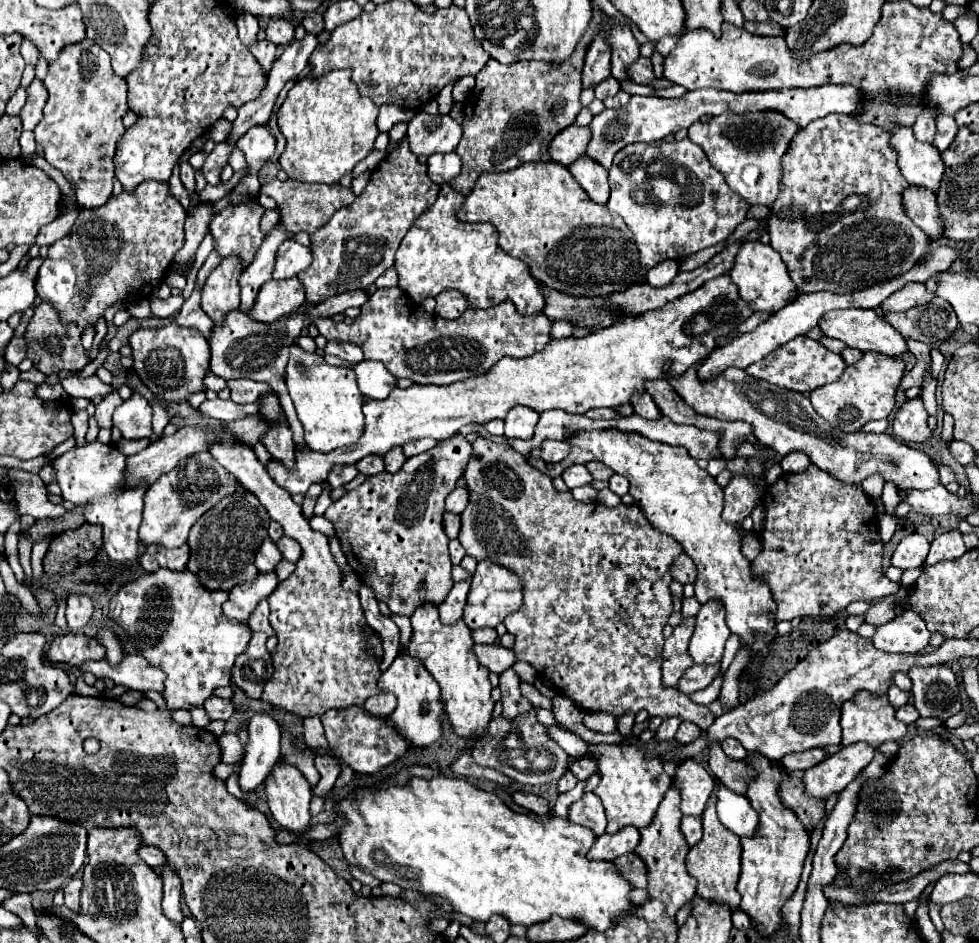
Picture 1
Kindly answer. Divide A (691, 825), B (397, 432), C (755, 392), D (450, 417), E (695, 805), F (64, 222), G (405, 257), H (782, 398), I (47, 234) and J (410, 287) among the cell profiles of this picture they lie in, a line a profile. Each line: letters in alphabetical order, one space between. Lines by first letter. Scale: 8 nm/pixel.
A
B D
C H
E
F I
G J

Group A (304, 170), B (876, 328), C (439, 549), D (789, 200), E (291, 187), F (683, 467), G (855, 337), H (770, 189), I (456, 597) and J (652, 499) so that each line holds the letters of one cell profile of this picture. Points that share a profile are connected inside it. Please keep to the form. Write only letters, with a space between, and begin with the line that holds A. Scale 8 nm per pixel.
A
B G
C
D
E
F J
H
I

